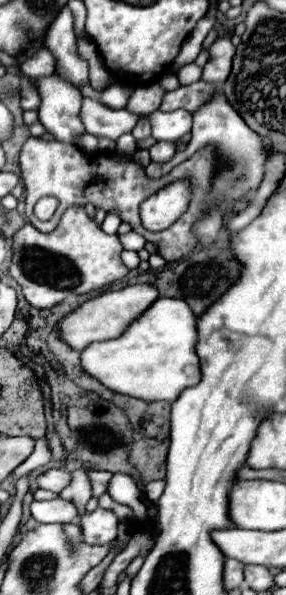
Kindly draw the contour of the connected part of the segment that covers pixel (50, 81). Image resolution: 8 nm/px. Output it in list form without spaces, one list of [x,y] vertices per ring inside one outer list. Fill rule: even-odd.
[[[57,74],[41,76],[35,80],[41,96],[39,120],[59,142],[77,144],[85,128],[79,120],[83,96],[73,84],[59,80]]]

